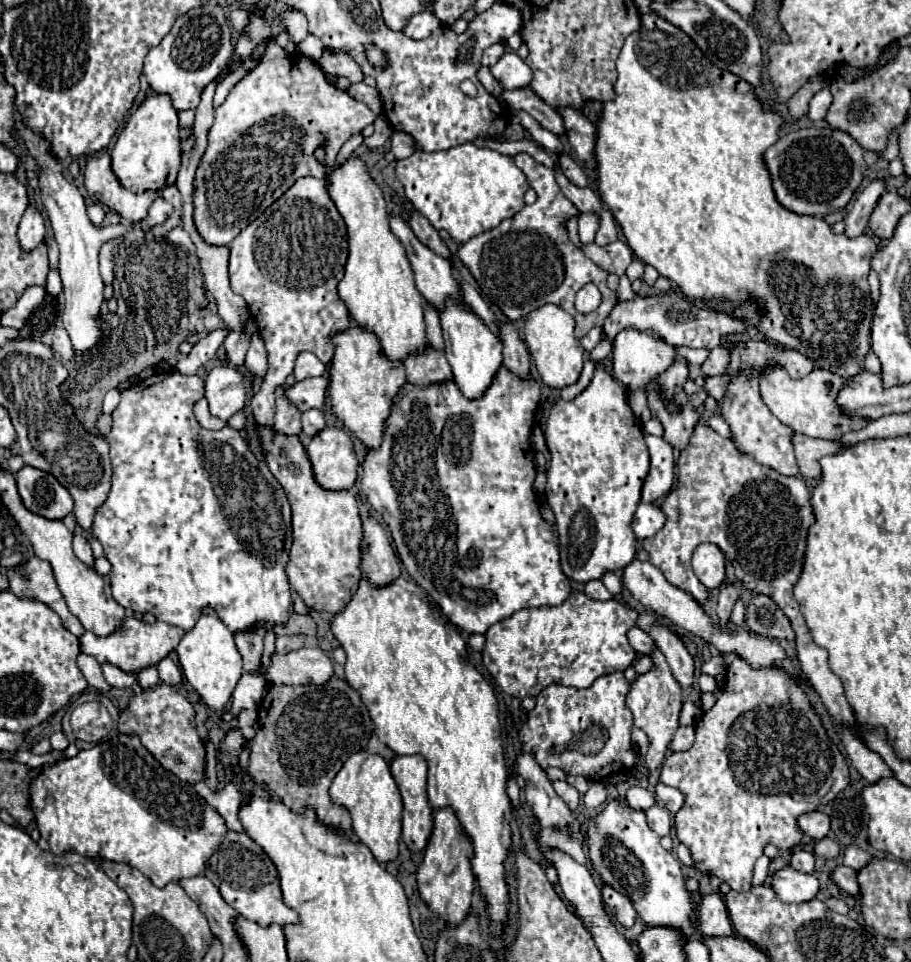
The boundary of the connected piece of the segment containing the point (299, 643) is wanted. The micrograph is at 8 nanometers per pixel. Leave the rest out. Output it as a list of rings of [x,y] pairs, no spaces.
[[[293,635],[293,637],[277,637],[275,647],[277,653],[289,653],[295,649],[301,649],[305,645],[305,637],[303,635]]]

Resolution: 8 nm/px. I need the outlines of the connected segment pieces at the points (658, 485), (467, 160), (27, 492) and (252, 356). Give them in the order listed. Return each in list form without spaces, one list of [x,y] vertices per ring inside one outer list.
[[[645,435],[645,443],[649,447],[651,455],[651,469],[643,485],[641,501],[655,503],[663,499],[675,481],[675,457],[673,457],[673,447],[663,439],[663,437],[651,437]]]
[[[473,143],[435,153],[415,151],[411,157],[397,161],[395,177],[403,183],[405,197],[411,205],[423,213],[437,231],[445,229],[457,243],[465,243],[497,227],[503,219],[511,219],[525,207],[523,195],[529,189],[513,157],[475,147]]]
[[[25,465],[15,473],[15,481],[27,511],[45,519],[65,519],[73,511],[69,491],[55,477],[49,477],[49,473]]]
[[[253,333],[249,339],[249,351],[247,351],[245,367],[247,367],[249,375],[253,375],[257,379],[263,379],[267,373],[267,351],[265,351],[265,345],[263,345],[259,333]]]

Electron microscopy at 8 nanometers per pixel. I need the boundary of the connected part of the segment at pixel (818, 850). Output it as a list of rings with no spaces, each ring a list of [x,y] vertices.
[[[827,837],[815,843],[815,855],[819,855],[819,857],[825,857],[825,859],[835,859],[839,853],[841,853],[839,843],[835,843],[835,841],[827,839]]]

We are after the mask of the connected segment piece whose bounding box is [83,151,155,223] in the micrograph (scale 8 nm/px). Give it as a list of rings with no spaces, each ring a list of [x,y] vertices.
[[[99,151],[91,155],[85,163],[85,187],[89,197],[111,211],[117,211],[123,219],[133,223],[143,221],[147,217],[149,205],[155,201],[155,193],[133,193],[119,185],[117,177],[111,171],[111,157],[107,151]]]

